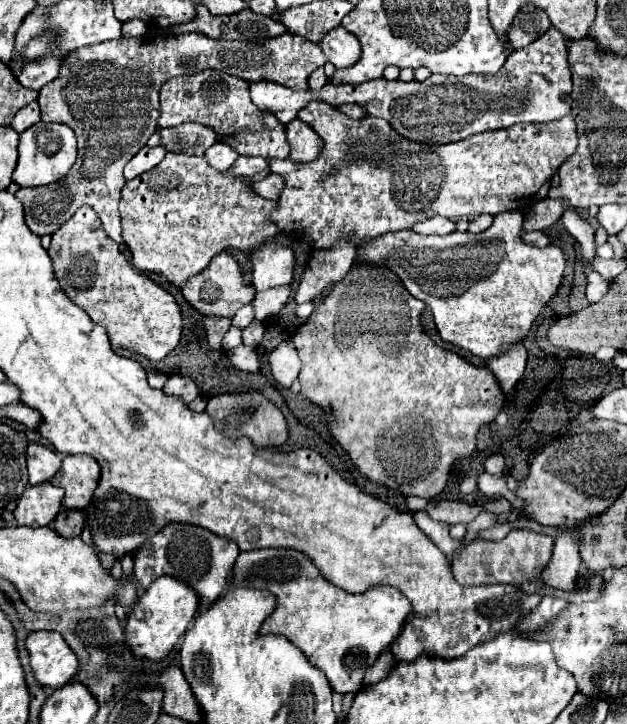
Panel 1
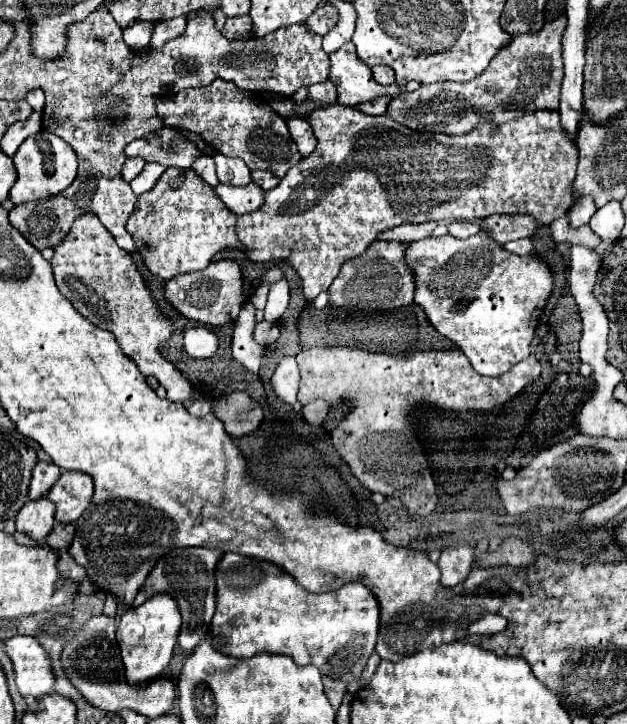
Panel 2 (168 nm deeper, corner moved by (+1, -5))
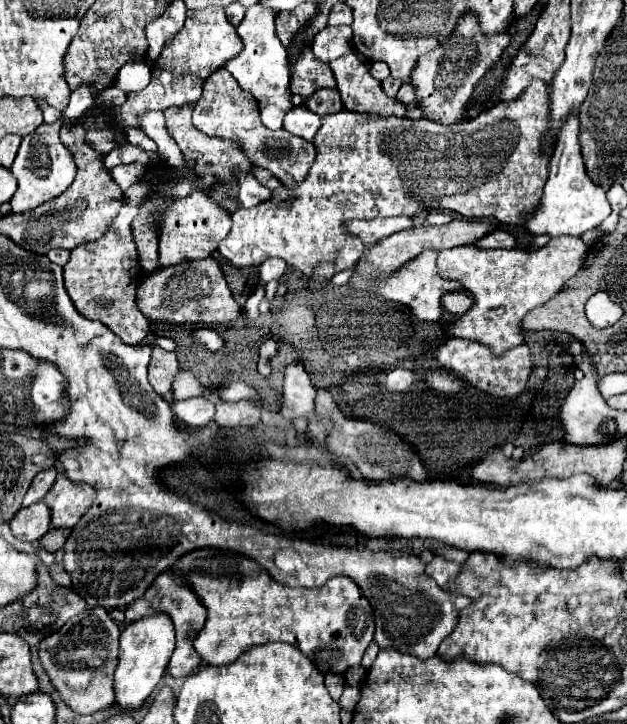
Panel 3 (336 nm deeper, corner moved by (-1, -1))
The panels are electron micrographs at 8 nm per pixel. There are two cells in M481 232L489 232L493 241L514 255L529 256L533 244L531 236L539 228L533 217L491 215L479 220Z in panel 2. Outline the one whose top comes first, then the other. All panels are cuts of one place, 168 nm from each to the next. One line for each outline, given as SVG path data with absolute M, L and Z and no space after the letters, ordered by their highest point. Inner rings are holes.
M502 214L491 215L479 220L479 226L481 232L489 232L492 240L501 246L517 239L531 238L536 228L539 228L533 217Z
M531 238L517 239L504 244L504 249L514 255L529 256L531 254L533 244Z

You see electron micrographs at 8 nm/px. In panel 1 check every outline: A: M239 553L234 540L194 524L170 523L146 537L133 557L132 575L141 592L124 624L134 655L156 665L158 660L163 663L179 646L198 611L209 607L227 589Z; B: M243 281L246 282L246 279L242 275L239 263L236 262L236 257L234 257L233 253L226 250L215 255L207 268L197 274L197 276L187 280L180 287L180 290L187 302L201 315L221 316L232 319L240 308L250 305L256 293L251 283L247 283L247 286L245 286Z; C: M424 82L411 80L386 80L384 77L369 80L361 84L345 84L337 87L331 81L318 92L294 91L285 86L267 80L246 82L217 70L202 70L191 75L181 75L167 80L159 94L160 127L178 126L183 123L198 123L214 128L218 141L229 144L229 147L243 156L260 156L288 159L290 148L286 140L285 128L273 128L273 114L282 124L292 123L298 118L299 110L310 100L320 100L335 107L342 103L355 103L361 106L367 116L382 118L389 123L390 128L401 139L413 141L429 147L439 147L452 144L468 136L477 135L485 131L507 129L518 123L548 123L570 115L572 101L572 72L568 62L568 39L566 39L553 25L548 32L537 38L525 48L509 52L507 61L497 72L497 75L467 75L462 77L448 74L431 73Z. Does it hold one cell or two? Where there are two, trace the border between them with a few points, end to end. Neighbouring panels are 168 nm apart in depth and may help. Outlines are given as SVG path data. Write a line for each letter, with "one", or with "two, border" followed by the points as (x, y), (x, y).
A: two, border (141, 590), (162, 574), (172, 575), (182, 579), (198, 595), (200, 608)
B: one
C: two, border (248, 82), (248, 92), (252, 103), (258, 109), (272, 114)

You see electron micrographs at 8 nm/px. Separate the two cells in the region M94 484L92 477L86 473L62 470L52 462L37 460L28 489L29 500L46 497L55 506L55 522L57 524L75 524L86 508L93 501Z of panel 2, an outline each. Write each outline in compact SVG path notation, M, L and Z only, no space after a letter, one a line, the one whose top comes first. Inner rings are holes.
M37 460L28 489L29 500L45 497L54 483L60 478L63 470L52 462Z
M63 470L45 496L55 506L57 524L75 524L93 501L94 484L86 473Z

